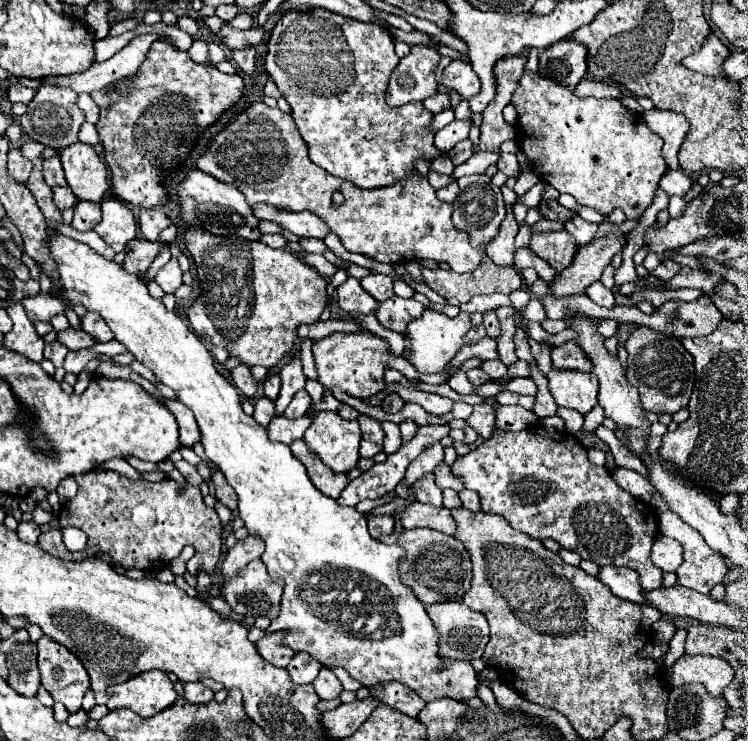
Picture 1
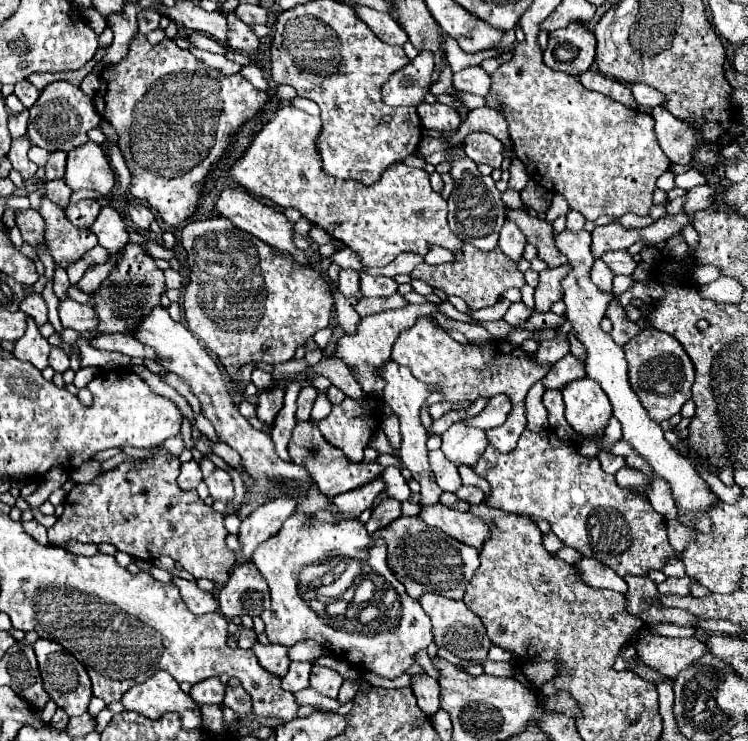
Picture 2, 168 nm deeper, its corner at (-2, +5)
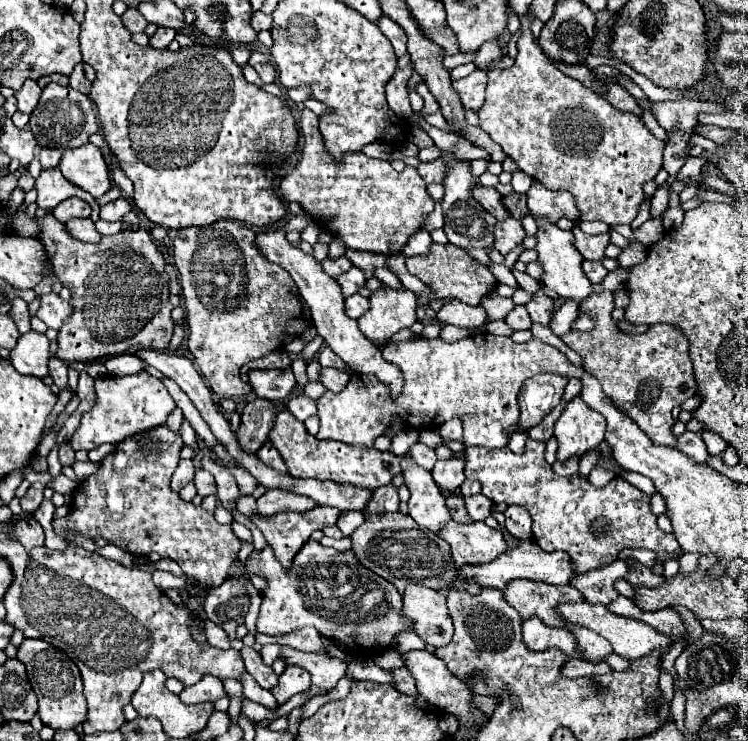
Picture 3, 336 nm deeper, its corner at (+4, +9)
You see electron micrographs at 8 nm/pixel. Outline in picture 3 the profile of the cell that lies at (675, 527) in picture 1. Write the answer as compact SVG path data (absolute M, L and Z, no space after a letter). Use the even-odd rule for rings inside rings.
M639 564L637 568L631 568L631 574L629 574L627 582L629 582L631 586L647 586L647 588L657 588L657 586L661 586L661 584L665 582L665 578L663 578L663 576L653 574L647 566Z

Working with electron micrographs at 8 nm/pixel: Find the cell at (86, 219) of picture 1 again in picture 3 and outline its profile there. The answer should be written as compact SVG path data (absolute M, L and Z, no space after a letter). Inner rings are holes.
M67 198L57 208L53 208L53 216L61 222L69 222L73 218L89 218L91 206L81 198Z

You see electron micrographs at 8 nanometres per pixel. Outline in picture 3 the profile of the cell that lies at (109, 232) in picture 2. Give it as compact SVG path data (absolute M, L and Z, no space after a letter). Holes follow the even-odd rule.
M85 218L85 220L69 220L67 222L67 230L75 236L75 238L79 238L79 240L83 240L83 242L93 242L93 244L97 244L97 242L101 242L101 234L97 232L97 228L95 228L95 222L91 220L91 218Z

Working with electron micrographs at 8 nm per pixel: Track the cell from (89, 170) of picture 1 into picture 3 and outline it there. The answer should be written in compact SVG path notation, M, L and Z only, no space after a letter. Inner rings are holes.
M91 142L81 148L65 150L59 170L71 184L87 190L95 198L103 196L111 188L109 168L103 160L103 154Z

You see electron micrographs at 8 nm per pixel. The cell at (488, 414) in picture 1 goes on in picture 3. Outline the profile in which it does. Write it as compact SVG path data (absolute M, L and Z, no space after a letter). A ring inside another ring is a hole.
M453 454L453 458L449 458L449 460L439 460L431 474L433 474L433 480L439 484L441 490L453 492L465 480L463 470L465 470L465 456Z

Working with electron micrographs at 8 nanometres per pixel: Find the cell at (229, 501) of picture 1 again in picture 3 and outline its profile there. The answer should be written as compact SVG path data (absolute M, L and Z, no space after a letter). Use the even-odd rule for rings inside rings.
M197 470L197 474L195 474L195 480L193 480L193 484L197 486L197 494L199 496L209 496L209 494L217 494L217 484L215 484L215 478L213 478L213 474L209 474L207 470Z

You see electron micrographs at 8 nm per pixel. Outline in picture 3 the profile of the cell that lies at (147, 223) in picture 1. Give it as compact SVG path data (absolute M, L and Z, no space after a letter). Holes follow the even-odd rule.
M117 198L115 202L101 206L101 218L103 220L123 220L123 216L127 212L131 212L131 202L127 198Z

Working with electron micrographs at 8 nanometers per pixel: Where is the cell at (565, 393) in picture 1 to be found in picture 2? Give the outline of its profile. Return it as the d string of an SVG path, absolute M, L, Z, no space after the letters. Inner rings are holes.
M583 378L579 382L567 384L563 388L563 400L565 418L577 434L583 438L597 438L605 432L613 414L609 398L595 380Z

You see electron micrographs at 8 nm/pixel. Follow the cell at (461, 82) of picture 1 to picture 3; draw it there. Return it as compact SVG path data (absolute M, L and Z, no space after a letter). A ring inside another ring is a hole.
M479 68L471 72L467 78L453 82L453 90L459 94L463 108L469 108L475 112L481 108L481 102L485 98L485 86L487 86L487 72Z

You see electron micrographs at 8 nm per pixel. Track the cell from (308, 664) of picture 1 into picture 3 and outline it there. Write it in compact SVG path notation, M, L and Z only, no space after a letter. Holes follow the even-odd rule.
M289 664L285 668L285 672L279 676L279 684L275 688L271 688L273 696L277 698L279 704L287 702L293 694L299 694L303 690L307 690L311 686L311 678L309 672L305 672L301 666L293 666Z

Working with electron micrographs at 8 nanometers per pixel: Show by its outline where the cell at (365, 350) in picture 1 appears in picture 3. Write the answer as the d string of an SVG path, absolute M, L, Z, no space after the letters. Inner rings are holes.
M381 288L369 300L371 306L361 316L361 332L375 344L387 344L395 332L417 322L417 296L411 290Z

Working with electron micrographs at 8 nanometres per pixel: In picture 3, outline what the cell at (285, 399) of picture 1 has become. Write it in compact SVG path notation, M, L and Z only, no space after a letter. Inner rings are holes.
M267 440L259 450L257 450L257 456L265 462L265 464L269 464L269 466L273 466L275 470L281 470L281 472L287 472L287 466L285 466L285 462L283 462L283 458L281 458L281 454L277 452L277 448L273 446L273 442L271 440Z

